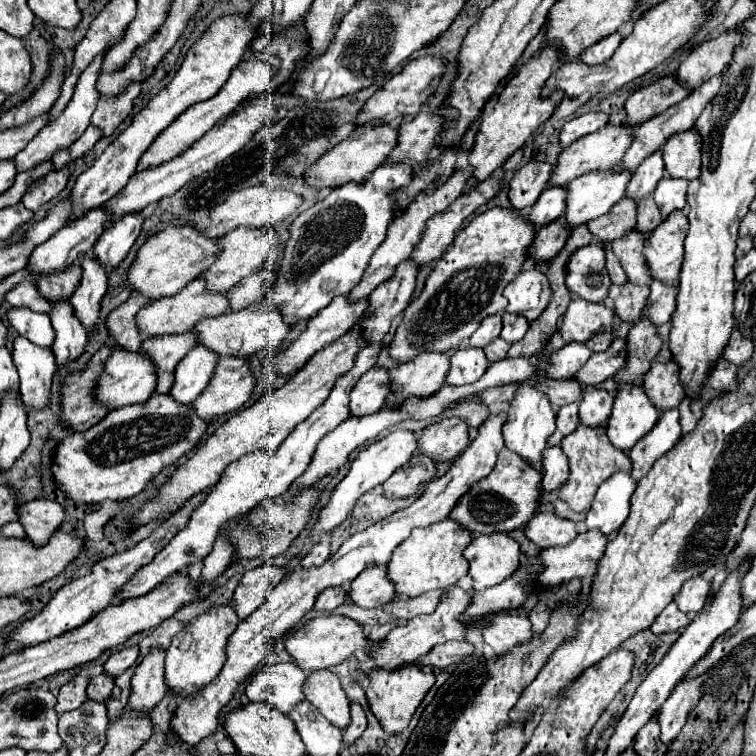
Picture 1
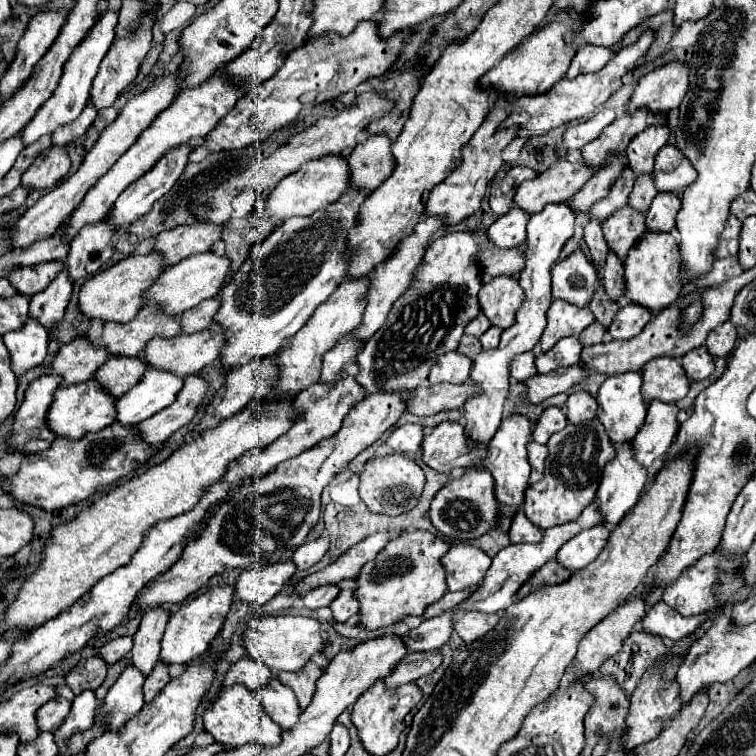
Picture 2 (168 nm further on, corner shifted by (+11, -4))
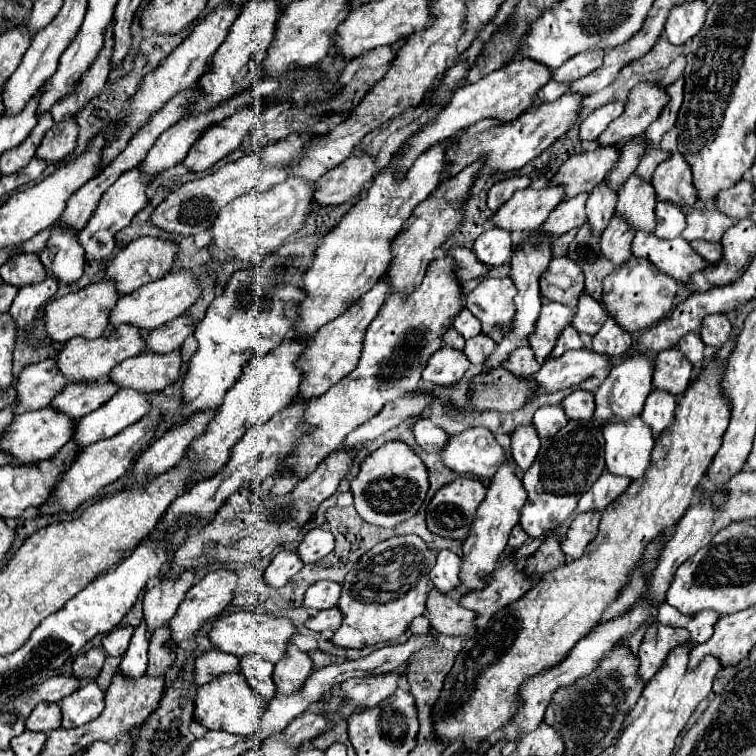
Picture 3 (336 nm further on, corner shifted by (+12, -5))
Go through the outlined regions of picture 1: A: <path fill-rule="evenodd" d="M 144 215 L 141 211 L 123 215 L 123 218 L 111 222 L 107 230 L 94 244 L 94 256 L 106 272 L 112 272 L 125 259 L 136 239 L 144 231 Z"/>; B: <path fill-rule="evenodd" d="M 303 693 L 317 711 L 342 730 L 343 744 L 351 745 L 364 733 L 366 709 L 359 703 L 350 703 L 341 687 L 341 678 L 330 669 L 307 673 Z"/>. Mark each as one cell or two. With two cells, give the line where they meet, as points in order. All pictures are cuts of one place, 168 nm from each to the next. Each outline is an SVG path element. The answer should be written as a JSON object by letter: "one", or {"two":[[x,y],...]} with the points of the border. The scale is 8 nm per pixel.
{"A":"one","B":{"two":[[350,703],[349,720],[342,730]]}}

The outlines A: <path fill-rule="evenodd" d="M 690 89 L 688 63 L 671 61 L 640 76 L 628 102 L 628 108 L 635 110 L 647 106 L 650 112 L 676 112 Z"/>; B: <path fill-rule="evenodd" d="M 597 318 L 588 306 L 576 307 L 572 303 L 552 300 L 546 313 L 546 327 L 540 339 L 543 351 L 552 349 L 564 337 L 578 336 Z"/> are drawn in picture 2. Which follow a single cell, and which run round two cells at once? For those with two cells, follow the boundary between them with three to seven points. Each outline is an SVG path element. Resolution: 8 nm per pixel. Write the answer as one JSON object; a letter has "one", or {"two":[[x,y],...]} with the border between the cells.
{"A":"one","B":"one"}

